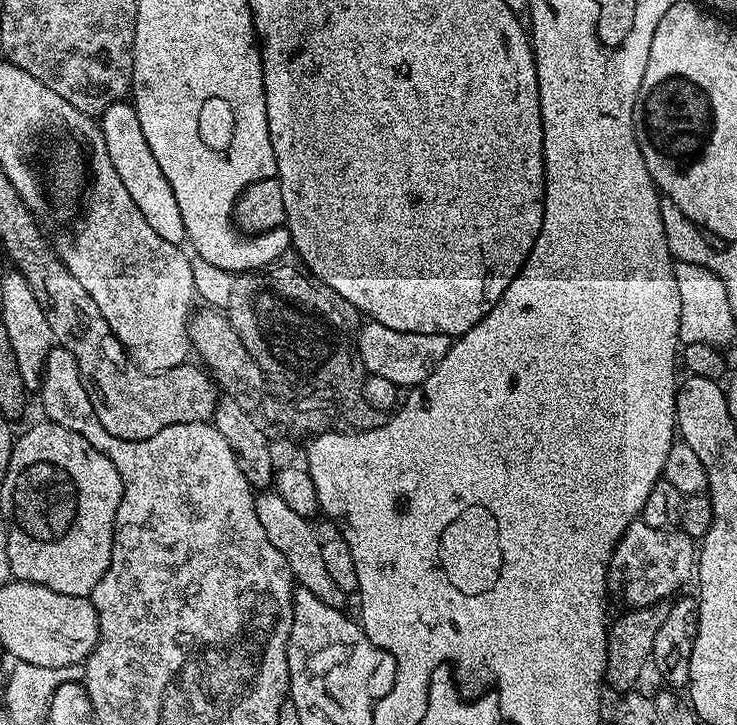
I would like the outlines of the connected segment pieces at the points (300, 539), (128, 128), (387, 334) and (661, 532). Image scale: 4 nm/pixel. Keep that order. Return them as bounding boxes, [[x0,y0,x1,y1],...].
[[256,490,346,609],[122,102,184,245],[356,322,449,390],[608,518,698,608]]

